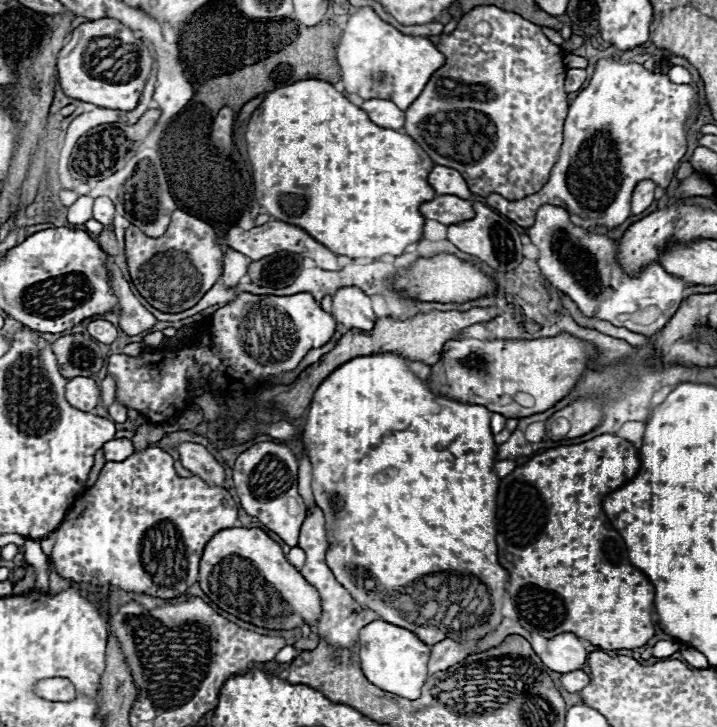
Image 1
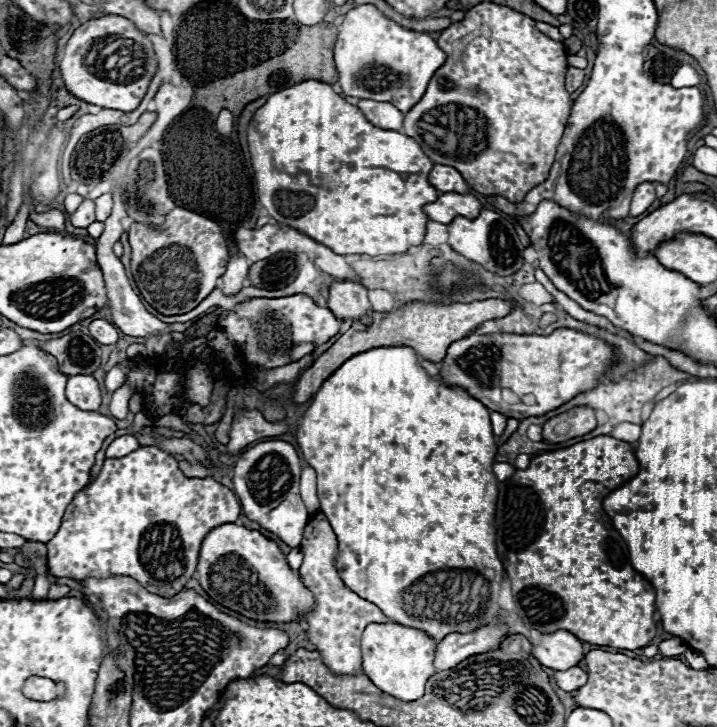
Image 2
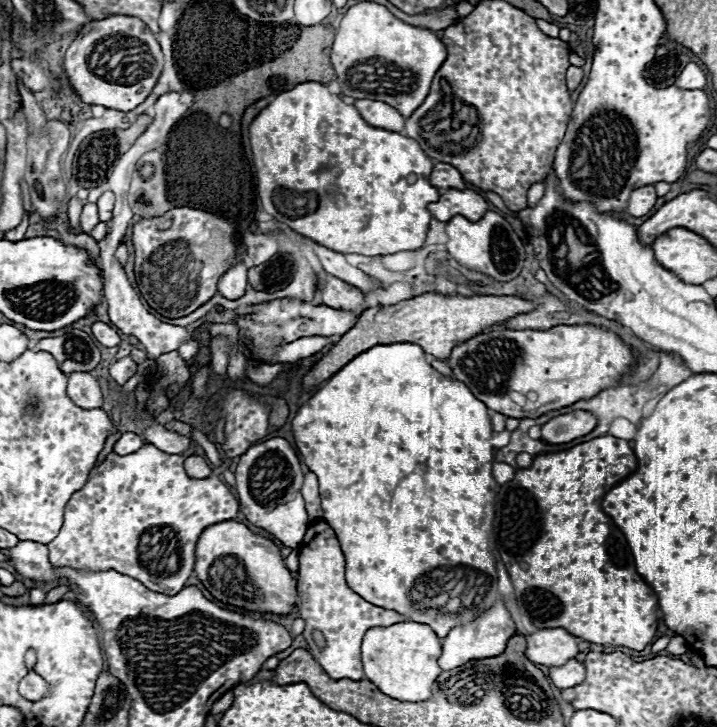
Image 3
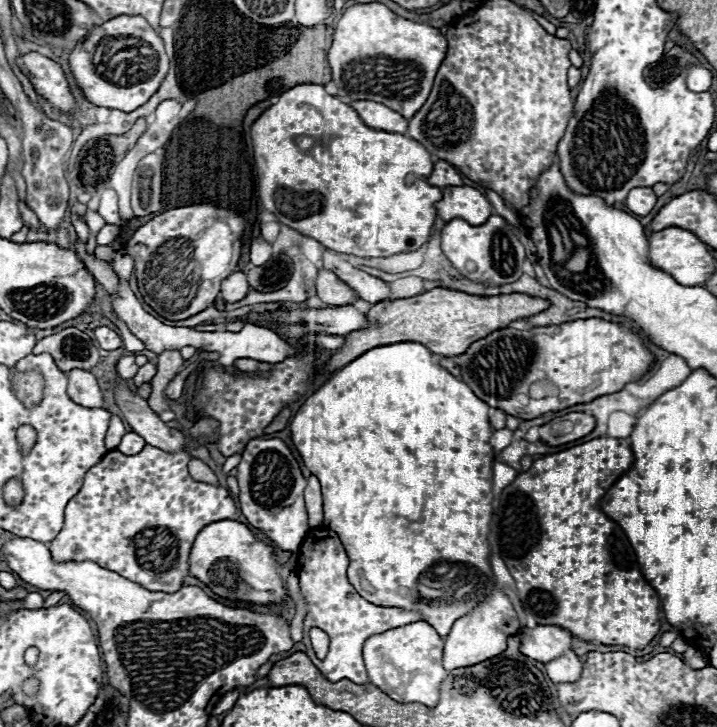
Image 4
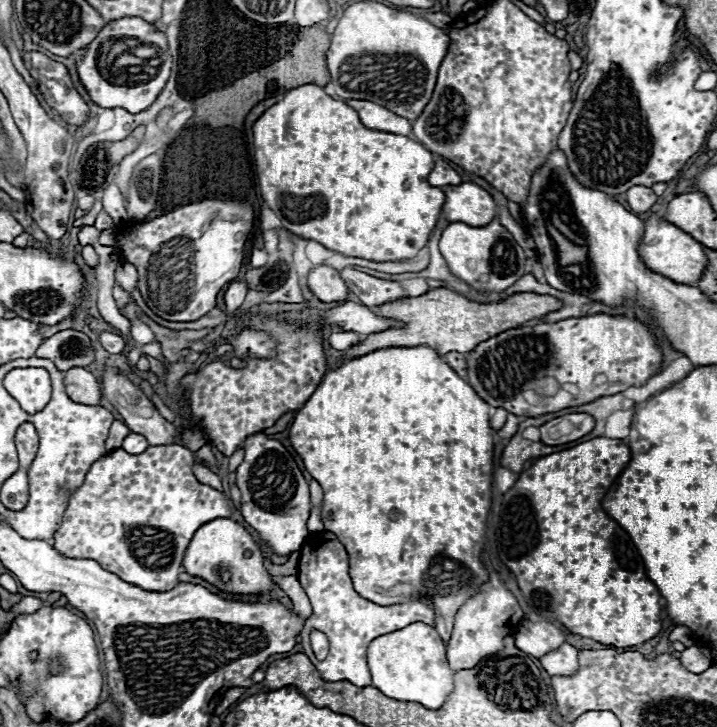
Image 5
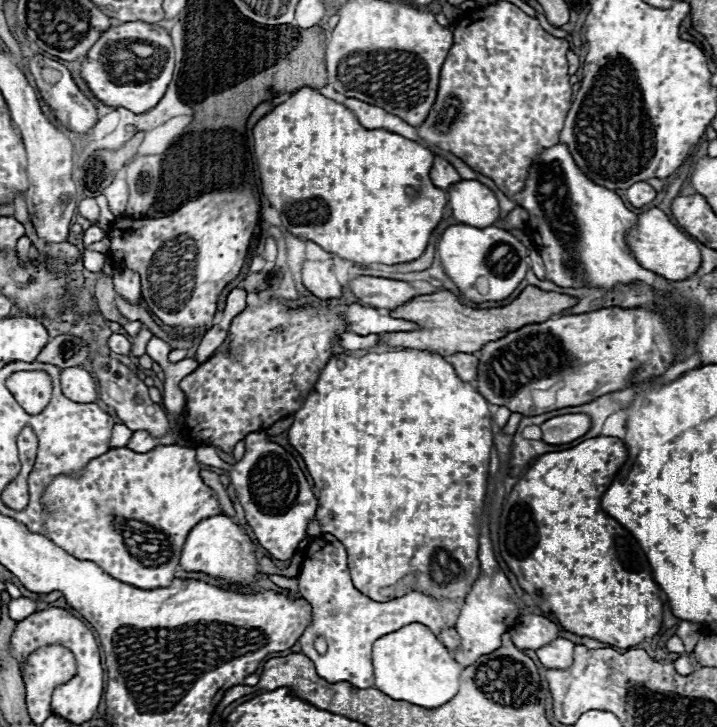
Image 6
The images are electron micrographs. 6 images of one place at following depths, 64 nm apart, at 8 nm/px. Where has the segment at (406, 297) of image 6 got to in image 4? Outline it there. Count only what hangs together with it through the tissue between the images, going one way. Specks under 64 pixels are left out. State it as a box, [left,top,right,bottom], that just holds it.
[324,250,392,304]

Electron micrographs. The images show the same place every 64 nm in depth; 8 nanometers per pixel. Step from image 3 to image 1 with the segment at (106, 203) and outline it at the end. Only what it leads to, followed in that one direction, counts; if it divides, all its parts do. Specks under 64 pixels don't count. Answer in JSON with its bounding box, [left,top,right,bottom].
[94,196,114,226]

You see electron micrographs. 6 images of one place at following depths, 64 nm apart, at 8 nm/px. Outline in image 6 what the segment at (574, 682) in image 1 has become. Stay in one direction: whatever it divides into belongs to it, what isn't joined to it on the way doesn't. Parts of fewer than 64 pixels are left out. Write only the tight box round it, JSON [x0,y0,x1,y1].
[536,638,574,668]

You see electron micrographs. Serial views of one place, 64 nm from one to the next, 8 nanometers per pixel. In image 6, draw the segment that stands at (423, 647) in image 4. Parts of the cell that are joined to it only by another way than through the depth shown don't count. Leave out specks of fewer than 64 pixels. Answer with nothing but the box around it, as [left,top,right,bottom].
[372,622,464,708]

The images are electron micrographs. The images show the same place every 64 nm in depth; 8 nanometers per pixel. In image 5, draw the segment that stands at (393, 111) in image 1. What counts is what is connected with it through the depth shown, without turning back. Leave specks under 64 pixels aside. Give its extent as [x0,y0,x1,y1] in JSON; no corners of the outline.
[346,100,412,136]

